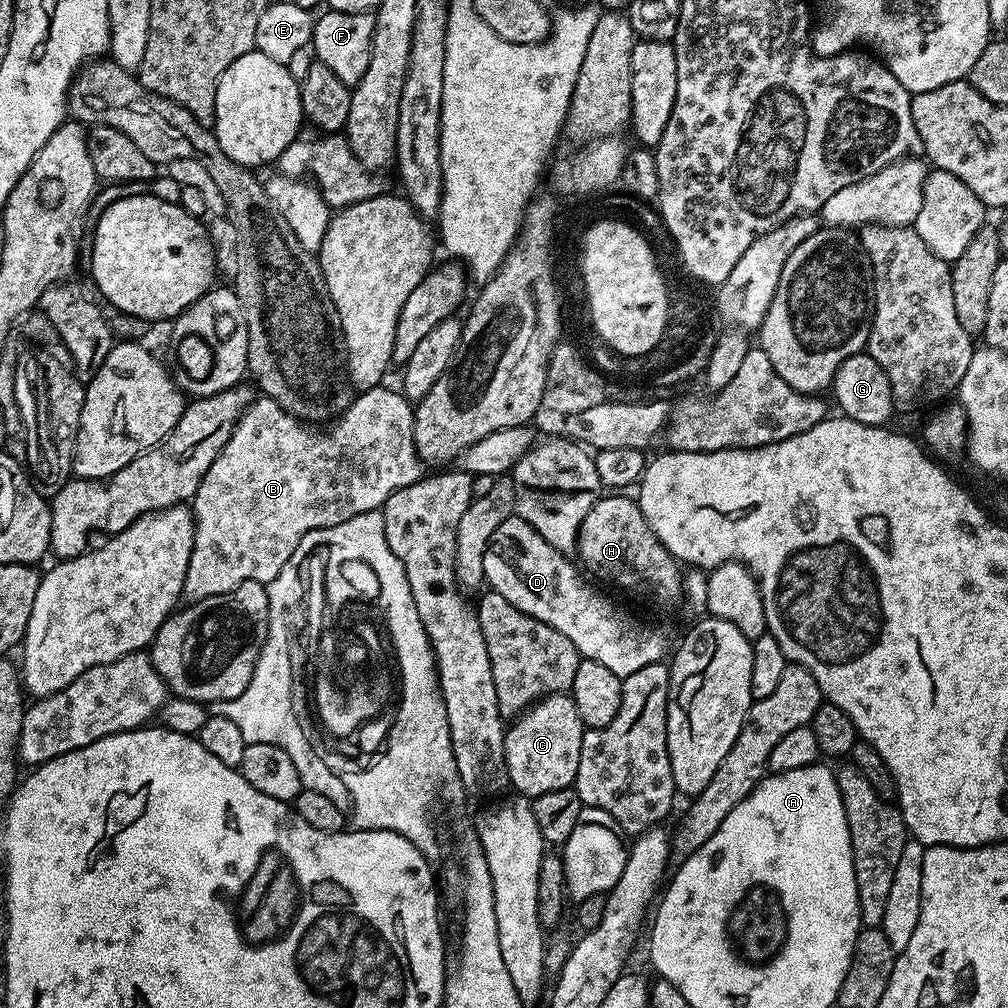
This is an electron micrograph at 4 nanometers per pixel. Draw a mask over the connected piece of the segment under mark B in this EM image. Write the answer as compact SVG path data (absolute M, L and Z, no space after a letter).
M388 387L363 389L353 399L352 405L344 411L343 416L331 425L332 433L320 432L324 430L313 430L311 427L302 426L301 421L291 416L286 410L282 410L282 406L278 406L278 402L274 402L268 396L261 395L259 398L253 399L252 403L248 405L248 409L240 415L239 422L234 426L234 434L230 434L230 438L226 442L226 446L222 446L218 458L214 458L210 470L206 470L195 496L190 501L192 516L196 520L196 533L194 534L194 550L190 554L190 566L186 570L183 594L185 601L195 602L205 600L208 596L226 594L230 590L242 586L242 582L251 580L267 586L280 573L282 566L286 566L286 562L294 554L294 550L299 546L303 536L316 532L320 528L337 528L339 524L358 514L383 509L386 498L390 498L390 494L394 490L402 490L402 486L410 486L420 479L422 461L414 446L413 405L403 391L396 389L395 392L394 389Z

